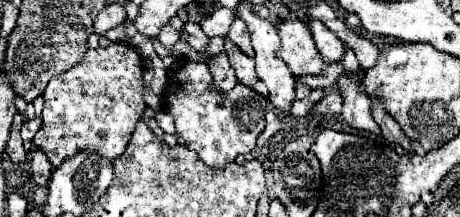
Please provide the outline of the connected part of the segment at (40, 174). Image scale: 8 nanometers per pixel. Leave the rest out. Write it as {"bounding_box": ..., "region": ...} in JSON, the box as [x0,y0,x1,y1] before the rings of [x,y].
{"bounding_box":[31,148,51,184],"region":[[[35,148],[31,152],[31,178],[37,182],[37,184],[45,184],[51,176],[51,164],[47,162],[47,154],[41,152],[39,148]]]}

